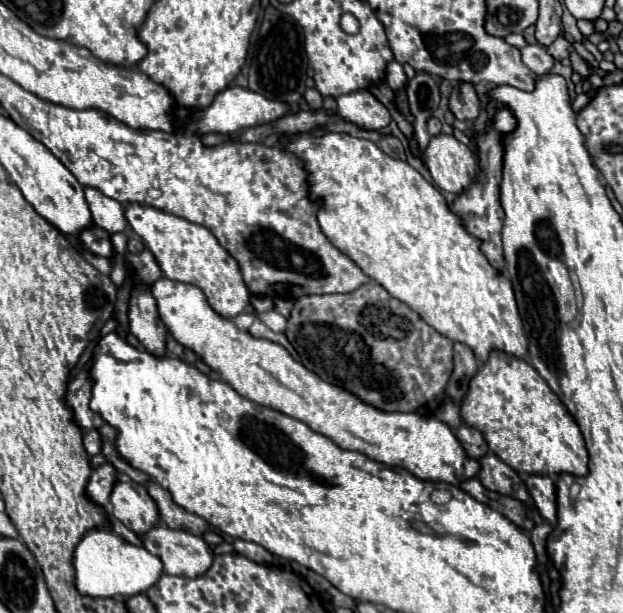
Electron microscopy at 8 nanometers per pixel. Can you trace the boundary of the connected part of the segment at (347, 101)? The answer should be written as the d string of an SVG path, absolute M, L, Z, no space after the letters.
M369 90L339 96L337 114L341 120L355 124L361 130L381 132L391 122L389 110Z

